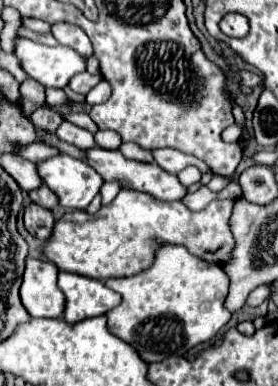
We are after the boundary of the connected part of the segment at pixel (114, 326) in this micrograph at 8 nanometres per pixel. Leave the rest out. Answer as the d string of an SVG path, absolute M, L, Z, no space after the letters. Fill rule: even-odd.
M159 245L151 267L131 277L107 279L105 285L123 297L115 309L107 311L107 329L129 343L145 363L163 361L167 355L185 355L231 319L223 307L229 287L225 271L191 255L181 245Z

